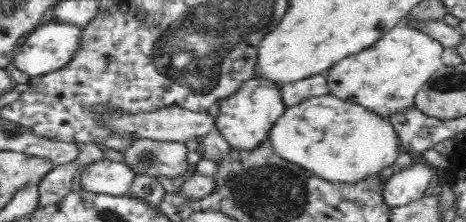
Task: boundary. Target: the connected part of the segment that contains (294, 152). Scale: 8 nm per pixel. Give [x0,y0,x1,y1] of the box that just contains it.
[267,92,399,181]

